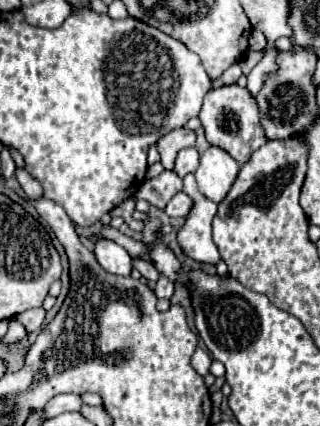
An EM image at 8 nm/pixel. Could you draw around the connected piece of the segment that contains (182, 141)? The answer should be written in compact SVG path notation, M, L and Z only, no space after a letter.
M180 127L180 129L174 129L168 135L164 135L156 145L158 145L158 153L162 157L164 169L172 169L176 153L184 147L196 145L196 133L188 127Z

